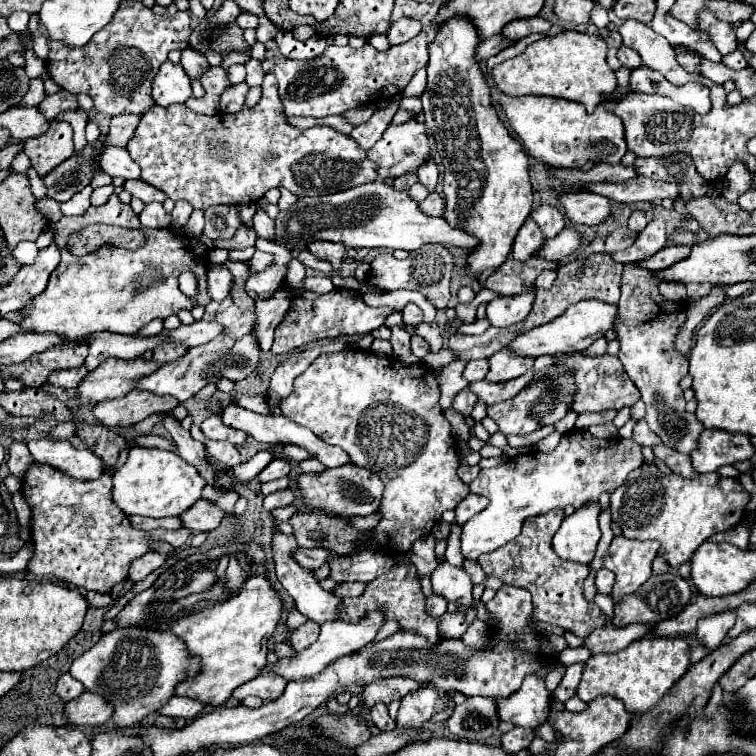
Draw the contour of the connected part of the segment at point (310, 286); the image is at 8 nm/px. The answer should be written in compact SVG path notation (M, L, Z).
M311 276L311 278L303 278L303 290L305 292L313 292L313 294L327 294L331 292L335 286L331 282L329 276Z

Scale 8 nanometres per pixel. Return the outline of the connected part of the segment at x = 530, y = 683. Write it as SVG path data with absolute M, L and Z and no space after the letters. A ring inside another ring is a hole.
M527 676L519 692L513 692L507 698L499 696L495 702L499 720L531 730L541 726L551 712L551 694L539 676Z

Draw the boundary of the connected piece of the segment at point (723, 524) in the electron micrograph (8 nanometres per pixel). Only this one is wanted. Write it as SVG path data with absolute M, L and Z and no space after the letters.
M643 464L641 468L633 470L631 476L627 476L627 482L619 486L611 494L611 520L617 520L623 536L635 538L635 540L657 540L661 544L659 556L671 566L679 568L687 560L691 560L693 552L715 532L723 532L727 528L733 528L743 520L745 504L749 502L749 494L743 490L743 486L735 478L723 478L717 472L713 474L699 474L695 478L683 478L677 474L661 474L655 464Z

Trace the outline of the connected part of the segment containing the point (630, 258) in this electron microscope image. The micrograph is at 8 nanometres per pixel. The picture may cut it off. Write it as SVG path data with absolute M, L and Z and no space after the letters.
M655 218L653 222L647 224L645 230L639 232L639 236L637 236L635 244L631 244L631 248L615 252L613 258L619 260L621 264L637 262L637 260L645 260L645 258L653 256L663 246L665 246L665 220Z

